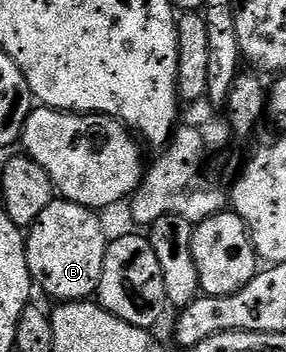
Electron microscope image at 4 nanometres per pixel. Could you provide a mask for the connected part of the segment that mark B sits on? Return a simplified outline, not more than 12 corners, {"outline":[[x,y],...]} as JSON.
{"outline":[[52,201],[26,234],[33,283],[91,299],[108,244],[95,209]]}

